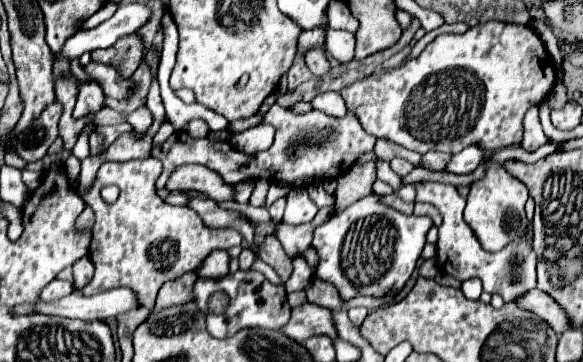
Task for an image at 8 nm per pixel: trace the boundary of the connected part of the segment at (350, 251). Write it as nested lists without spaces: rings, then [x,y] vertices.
[[[365,196],[343,212],[335,212],[315,230],[313,248],[319,252],[315,276],[335,284],[345,300],[353,296],[381,298],[399,292],[415,270],[431,224],[429,216],[405,216],[381,204],[375,196]]]

